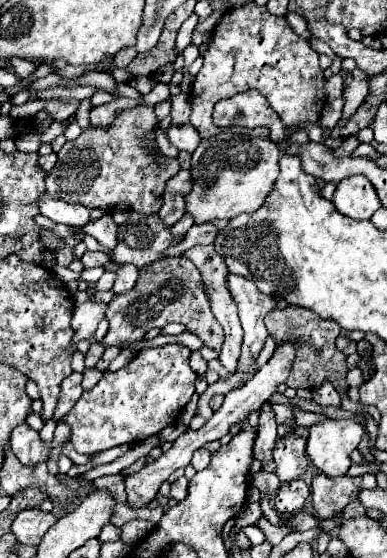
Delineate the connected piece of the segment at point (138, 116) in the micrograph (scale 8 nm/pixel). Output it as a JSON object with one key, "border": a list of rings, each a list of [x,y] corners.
{"border":[[[135,107],[135,109],[123,111],[111,127],[107,129],[93,127],[83,131],[77,139],[67,141],[57,151],[57,165],[45,177],[45,193],[51,195],[53,199],[61,199],[67,203],[81,203],[89,209],[101,209],[111,215],[117,211],[137,211],[143,215],[157,213],[163,203],[165,183],[179,171],[179,163],[177,159],[165,157],[165,167],[159,169],[159,167],[153,167],[153,159],[149,159],[149,155],[141,151],[141,143],[137,143],[137,139],[141,139],[141,135],[149,135],[151,139],[155,139],[155,131],[153,131],[155,123],[157,123],[157,117],[153,107]]]}

